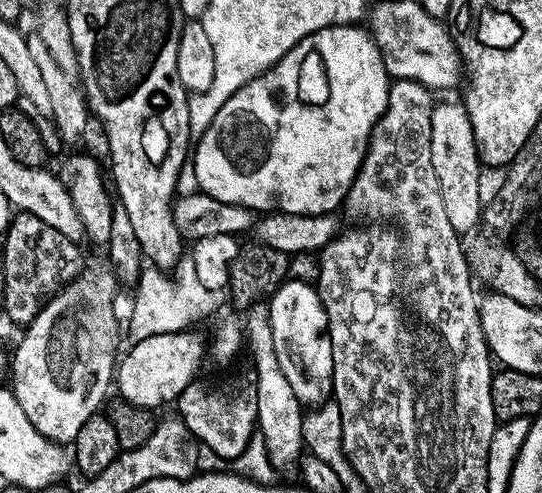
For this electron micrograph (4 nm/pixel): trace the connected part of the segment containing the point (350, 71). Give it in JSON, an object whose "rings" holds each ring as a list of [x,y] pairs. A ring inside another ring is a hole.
{"rings":[[[356,24],[329,25],[326,29],[315,31],[311,35],[302,38],[301,41],[290,46],[288,50],[268,69],[252,77],[250,81],[211,119],[207,131],[196,138],[195,148],[191,153],[191,160],[195,167],[195,178],[198,180],[198,190],[207,196],[213,196],[227,204],[243,205],[254,211],[276,211],[279,213],[294,213],[301,216],[319,216],[325,213],[333,213],[342,208],[345,196],[349,194],[351,183],[361,166],[361,160],[365,157],[365,149],[369,145],[369,136],[373,134],[373,124],[380,119],[387,107],[389,98],[389,87],[391,84],[391,73],[383,62],[381,53],[377,50],[377,44],[373,42],[372,36],[364,28]]]}

